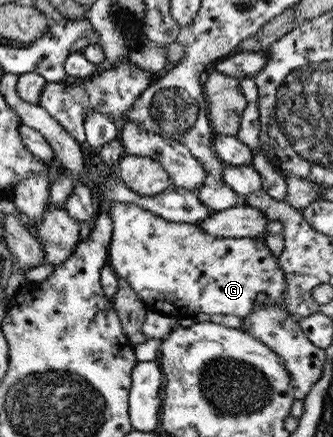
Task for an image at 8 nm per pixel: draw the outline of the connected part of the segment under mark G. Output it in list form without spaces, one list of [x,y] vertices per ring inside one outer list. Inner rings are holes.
[[[113,202],[108,206],[107,214],[111,218],[112,228],[106,251],[107,265],[118,279],[127,282],[137,293],[148,312],[174,317],[183,322],[191,320],[197,313],[245,317],[259,305],[257,297],[261,293],[267,295],[271,305],[282,307],[285,274],[279,268],[277,257],[271,254],[263,240],[210,237],[195,224],[167,221],[137,204]]]

